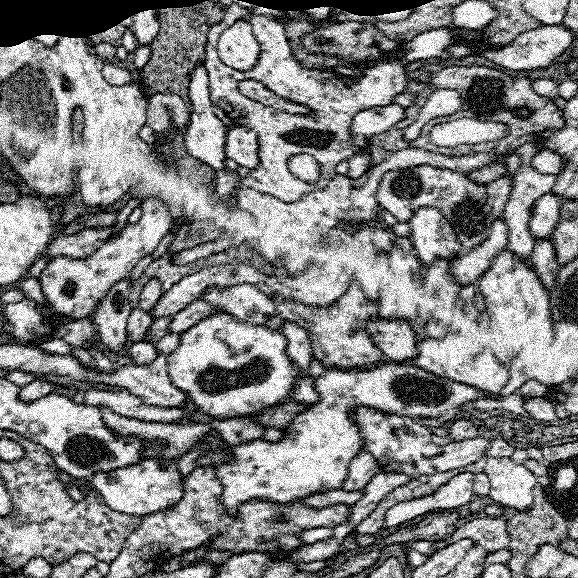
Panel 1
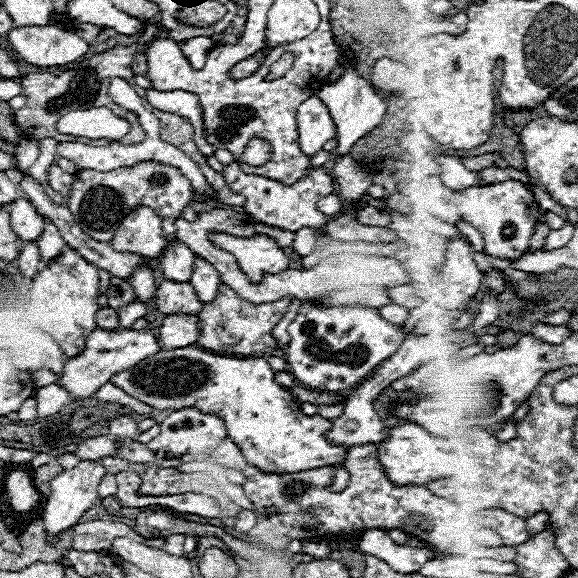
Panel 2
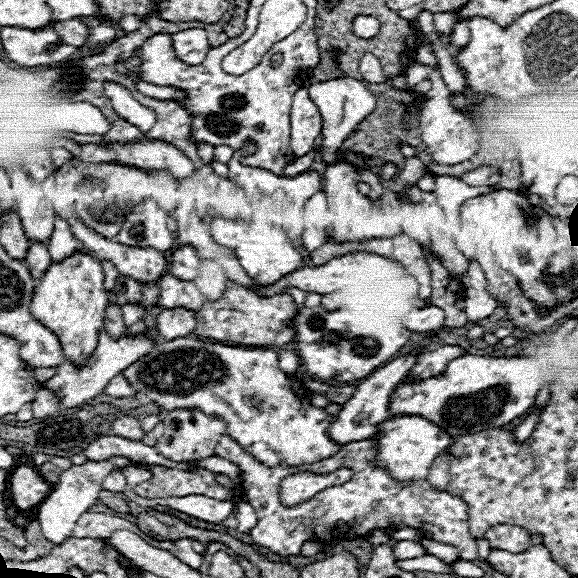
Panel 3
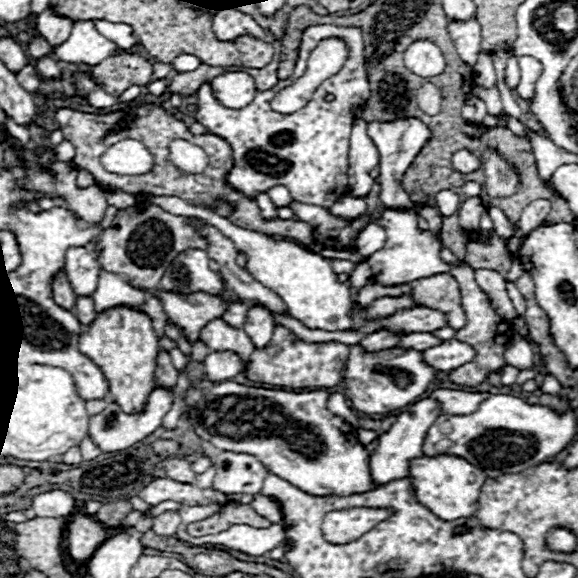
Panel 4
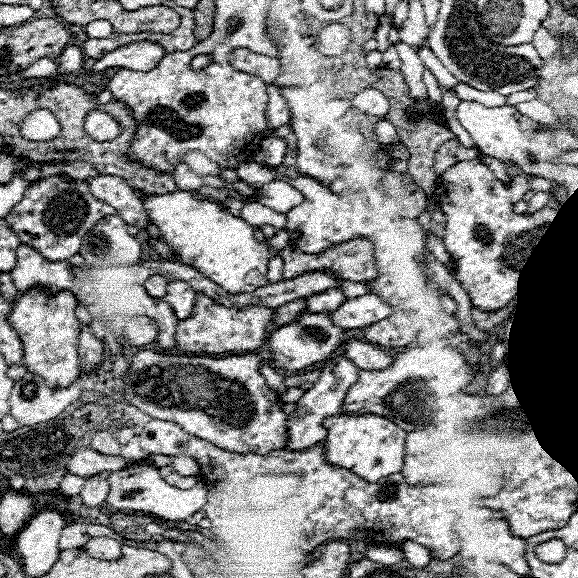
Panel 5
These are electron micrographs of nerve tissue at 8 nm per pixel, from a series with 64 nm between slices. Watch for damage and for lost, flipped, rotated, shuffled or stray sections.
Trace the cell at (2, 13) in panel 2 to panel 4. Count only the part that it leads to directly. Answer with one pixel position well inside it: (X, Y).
(47, 68)

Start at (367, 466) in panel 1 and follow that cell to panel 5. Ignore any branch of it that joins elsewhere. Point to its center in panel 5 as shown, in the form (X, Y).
(392, 510)

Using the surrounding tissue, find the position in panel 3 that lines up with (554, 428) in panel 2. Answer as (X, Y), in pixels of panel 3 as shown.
(566, 430)

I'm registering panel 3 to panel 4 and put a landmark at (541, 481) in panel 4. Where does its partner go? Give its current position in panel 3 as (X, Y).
(496, 444)

